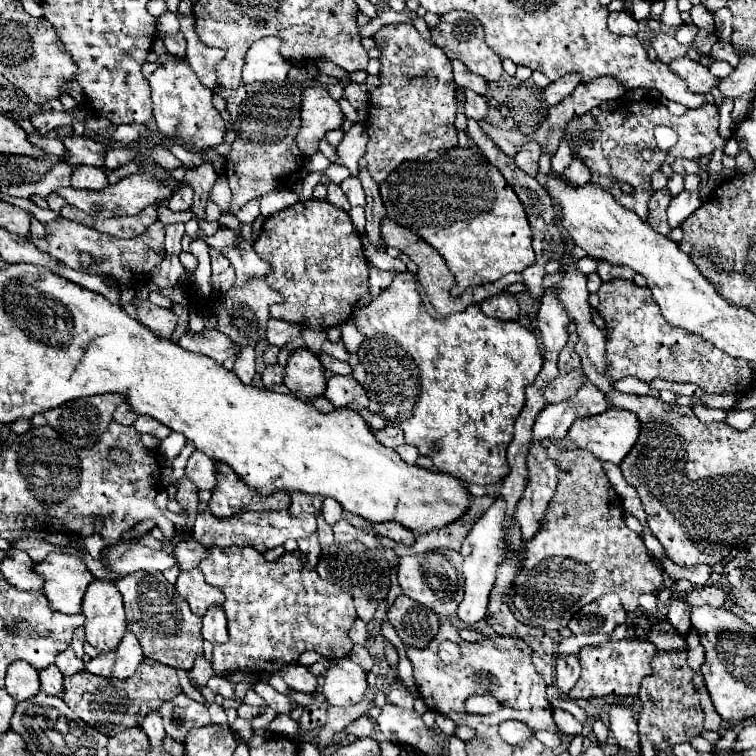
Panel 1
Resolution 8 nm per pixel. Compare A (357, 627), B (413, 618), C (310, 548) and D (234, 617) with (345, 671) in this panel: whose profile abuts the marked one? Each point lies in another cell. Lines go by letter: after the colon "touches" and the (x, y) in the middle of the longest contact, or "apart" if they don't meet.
A: apart
B: apart
C: apart
D: touches (339, 657)

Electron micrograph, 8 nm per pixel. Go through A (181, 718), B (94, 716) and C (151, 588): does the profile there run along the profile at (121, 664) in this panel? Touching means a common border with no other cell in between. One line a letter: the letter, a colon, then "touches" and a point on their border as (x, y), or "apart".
A: apart
B: touches (128, 677)
C: touches (138, 641)

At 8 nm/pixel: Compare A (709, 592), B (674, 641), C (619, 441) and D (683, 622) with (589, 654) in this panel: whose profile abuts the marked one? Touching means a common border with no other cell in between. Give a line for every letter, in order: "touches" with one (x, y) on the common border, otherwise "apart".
A: apart
B: touches (650, 640)
C: apart
D: apart

